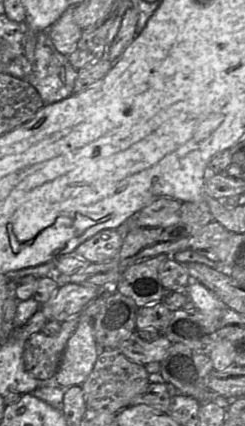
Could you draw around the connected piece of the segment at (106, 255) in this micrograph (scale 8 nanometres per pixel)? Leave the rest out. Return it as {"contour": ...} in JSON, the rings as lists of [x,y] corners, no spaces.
{"contour":[[[105,229],[80,244],[73,254],[89,263],[110,261],[119,253],[123,237],[115,229]]]}

